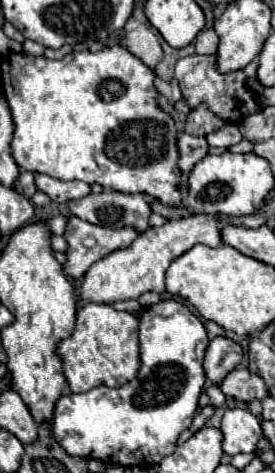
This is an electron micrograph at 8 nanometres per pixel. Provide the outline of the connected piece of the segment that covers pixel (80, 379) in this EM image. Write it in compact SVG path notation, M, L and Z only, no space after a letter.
M87 303L83 309L77 311L75 331L69 339L59 345L59 355L63 359L65 377L73 393L83 393L99 385L107 387L121 387L127 381L137 377L139 371L139 319L127 311L115 311L111 305L103 303Z

